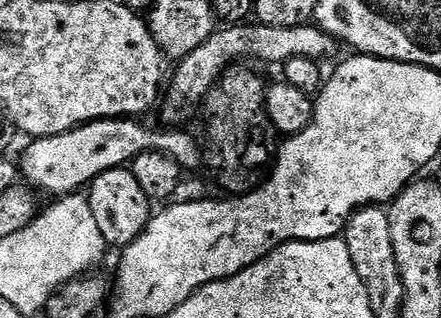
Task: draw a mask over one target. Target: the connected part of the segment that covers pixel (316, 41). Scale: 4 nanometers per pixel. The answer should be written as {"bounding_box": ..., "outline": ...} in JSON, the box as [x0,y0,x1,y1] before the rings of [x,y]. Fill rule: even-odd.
{"bounding_box":[162,25,338,125],"outline":[[[228,25],[223,29],[213,31],[212,36],[208,38],[202,45],[198,45],[198,49],[194,49],[194,53],[190,53],[182,60],[175,64],[176,72],[171,72],[170,82],[166,87],[166,94],[162,99],[162,107],[164,103],[164,119],[165,124],[180,125],[184,118],[192,111],[192,106],[203,104],[204,99],[210,93],[212,86],[218,82],[220,76],[229,65],[239,64],[241,61],[252,61],[248,59],[261,59],[264,63],[276,63],[283,65],[287,59],[294,57],[310,57],[317,61],[324,61],[327,55],[332,55],[338,48],[338,40],[332,35],[328,35],[318,25],[309,25],[306,27],[266,27],[263,25],[255,25],[256,27],[248,27],[249,25]]]}

